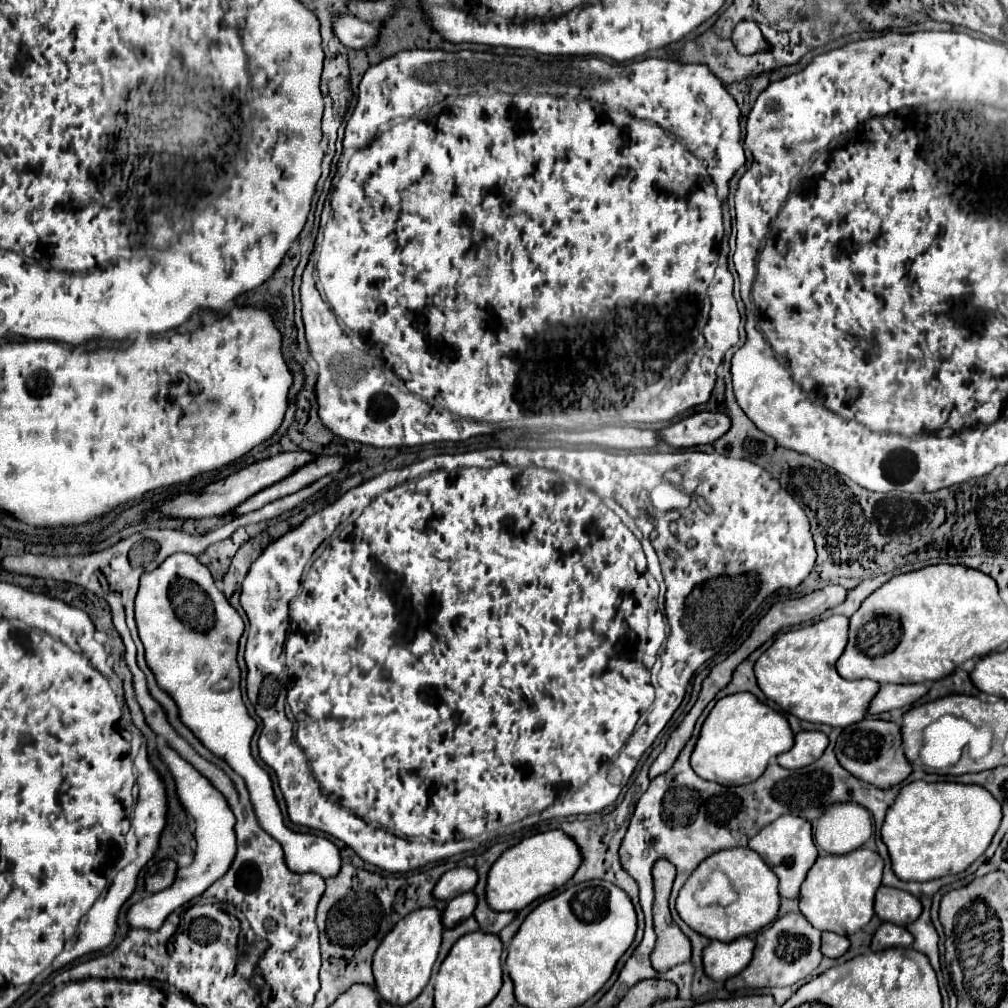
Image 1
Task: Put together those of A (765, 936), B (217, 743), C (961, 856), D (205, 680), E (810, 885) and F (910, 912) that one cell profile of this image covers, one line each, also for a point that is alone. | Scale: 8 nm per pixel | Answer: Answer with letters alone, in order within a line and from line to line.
A
B D
C
E
F

